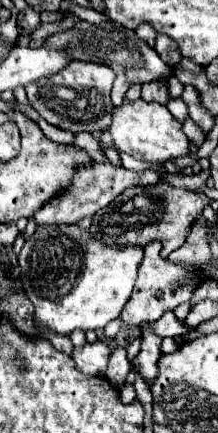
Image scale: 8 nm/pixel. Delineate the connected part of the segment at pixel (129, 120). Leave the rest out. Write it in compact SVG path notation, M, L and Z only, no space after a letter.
M123 99L121 107L113 109L113 121L109 133L119 151L129 153L143 161L169 161L175 157L185 157L189 153L189 139L181 129L181 123L173 119L167 107L159 103L145 103L143 99L129 101Z

